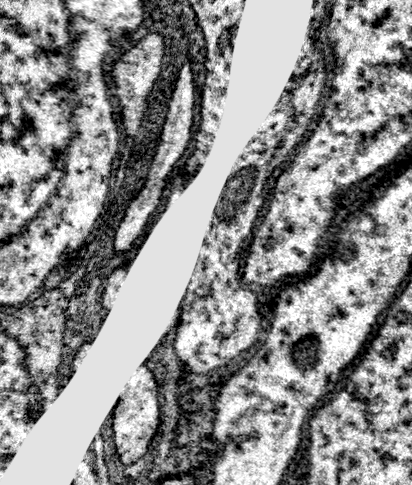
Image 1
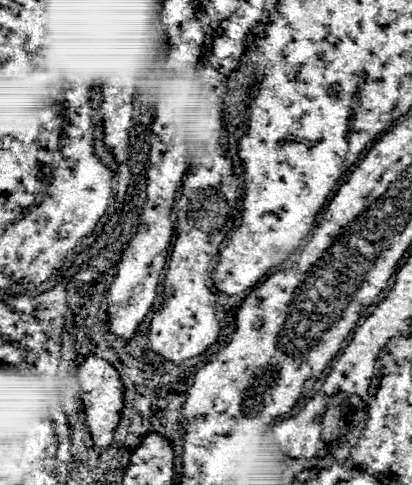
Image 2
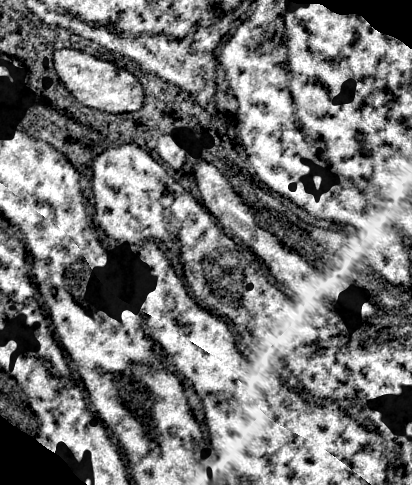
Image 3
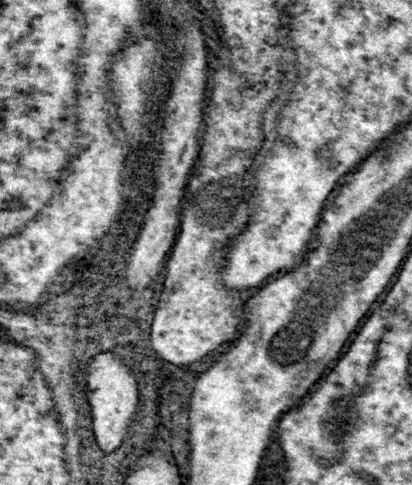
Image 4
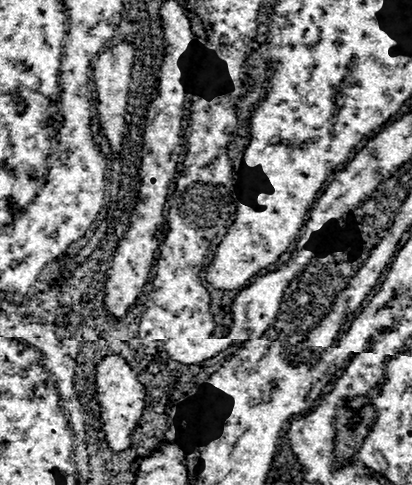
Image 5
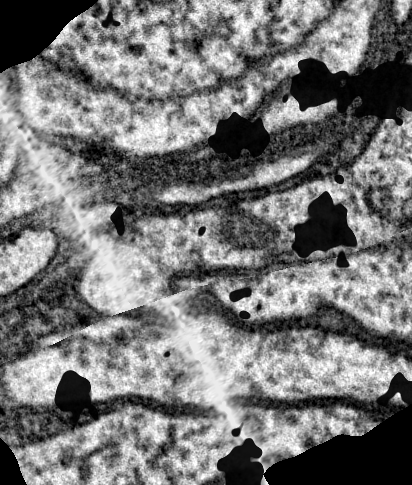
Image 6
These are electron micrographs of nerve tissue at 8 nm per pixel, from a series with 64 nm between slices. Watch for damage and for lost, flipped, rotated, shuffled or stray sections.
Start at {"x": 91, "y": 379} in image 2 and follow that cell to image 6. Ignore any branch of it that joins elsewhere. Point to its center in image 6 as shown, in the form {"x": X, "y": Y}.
{"x": 9, "y": 266}

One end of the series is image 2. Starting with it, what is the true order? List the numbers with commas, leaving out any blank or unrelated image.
2, 5, 4, 3, 1, 6

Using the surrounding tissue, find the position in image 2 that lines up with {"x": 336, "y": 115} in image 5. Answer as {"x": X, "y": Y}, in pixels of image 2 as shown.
{"x": 348, "y": 116}

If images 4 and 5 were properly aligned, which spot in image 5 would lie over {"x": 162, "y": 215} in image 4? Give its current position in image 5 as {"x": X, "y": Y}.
{"x": 150, "y": 214}

